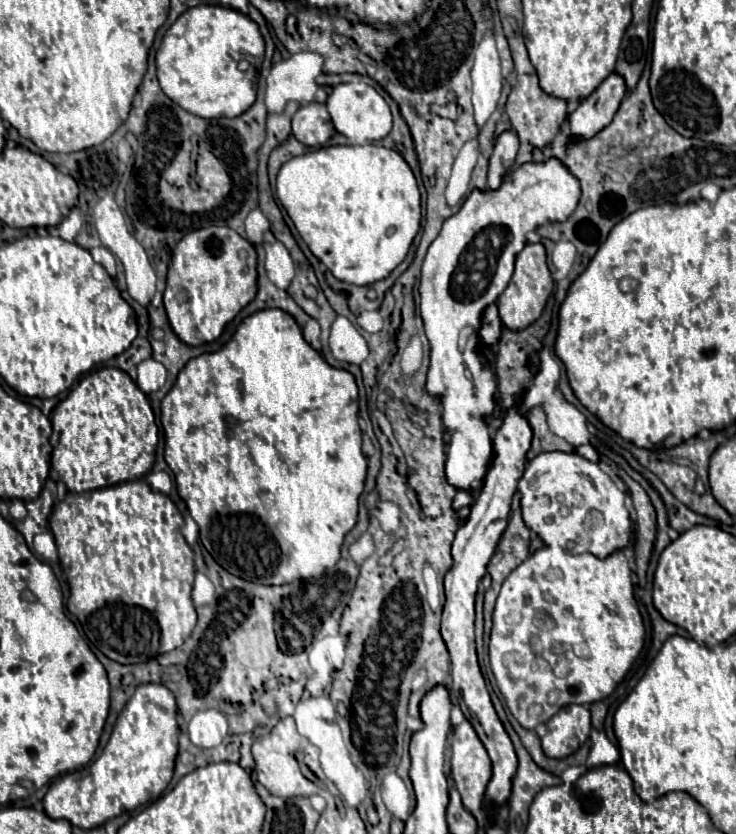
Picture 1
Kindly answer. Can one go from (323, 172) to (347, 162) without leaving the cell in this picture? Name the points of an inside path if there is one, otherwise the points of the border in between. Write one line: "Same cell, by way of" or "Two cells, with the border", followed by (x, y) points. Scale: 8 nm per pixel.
Same cell, by way of (333, 172)

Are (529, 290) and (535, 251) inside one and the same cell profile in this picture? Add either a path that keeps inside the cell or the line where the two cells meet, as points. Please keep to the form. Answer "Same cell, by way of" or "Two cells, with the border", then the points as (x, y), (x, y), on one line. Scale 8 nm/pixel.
Same cell, by way of (519, 271)

